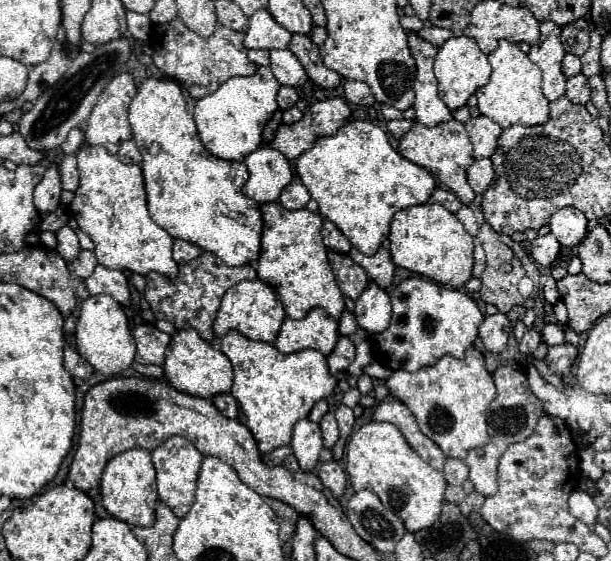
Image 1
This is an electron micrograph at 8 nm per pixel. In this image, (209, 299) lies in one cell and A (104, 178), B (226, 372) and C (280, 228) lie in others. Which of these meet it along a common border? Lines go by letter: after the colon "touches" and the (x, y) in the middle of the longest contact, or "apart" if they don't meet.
A: touches (164, 275)
B: touches (197, 332)
C: touches (255, 271)

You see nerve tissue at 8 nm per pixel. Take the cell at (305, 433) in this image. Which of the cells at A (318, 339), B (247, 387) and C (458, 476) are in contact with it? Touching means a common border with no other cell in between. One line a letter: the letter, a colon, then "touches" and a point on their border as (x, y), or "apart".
A: apart
B: touches (293, 427)
C: apart

